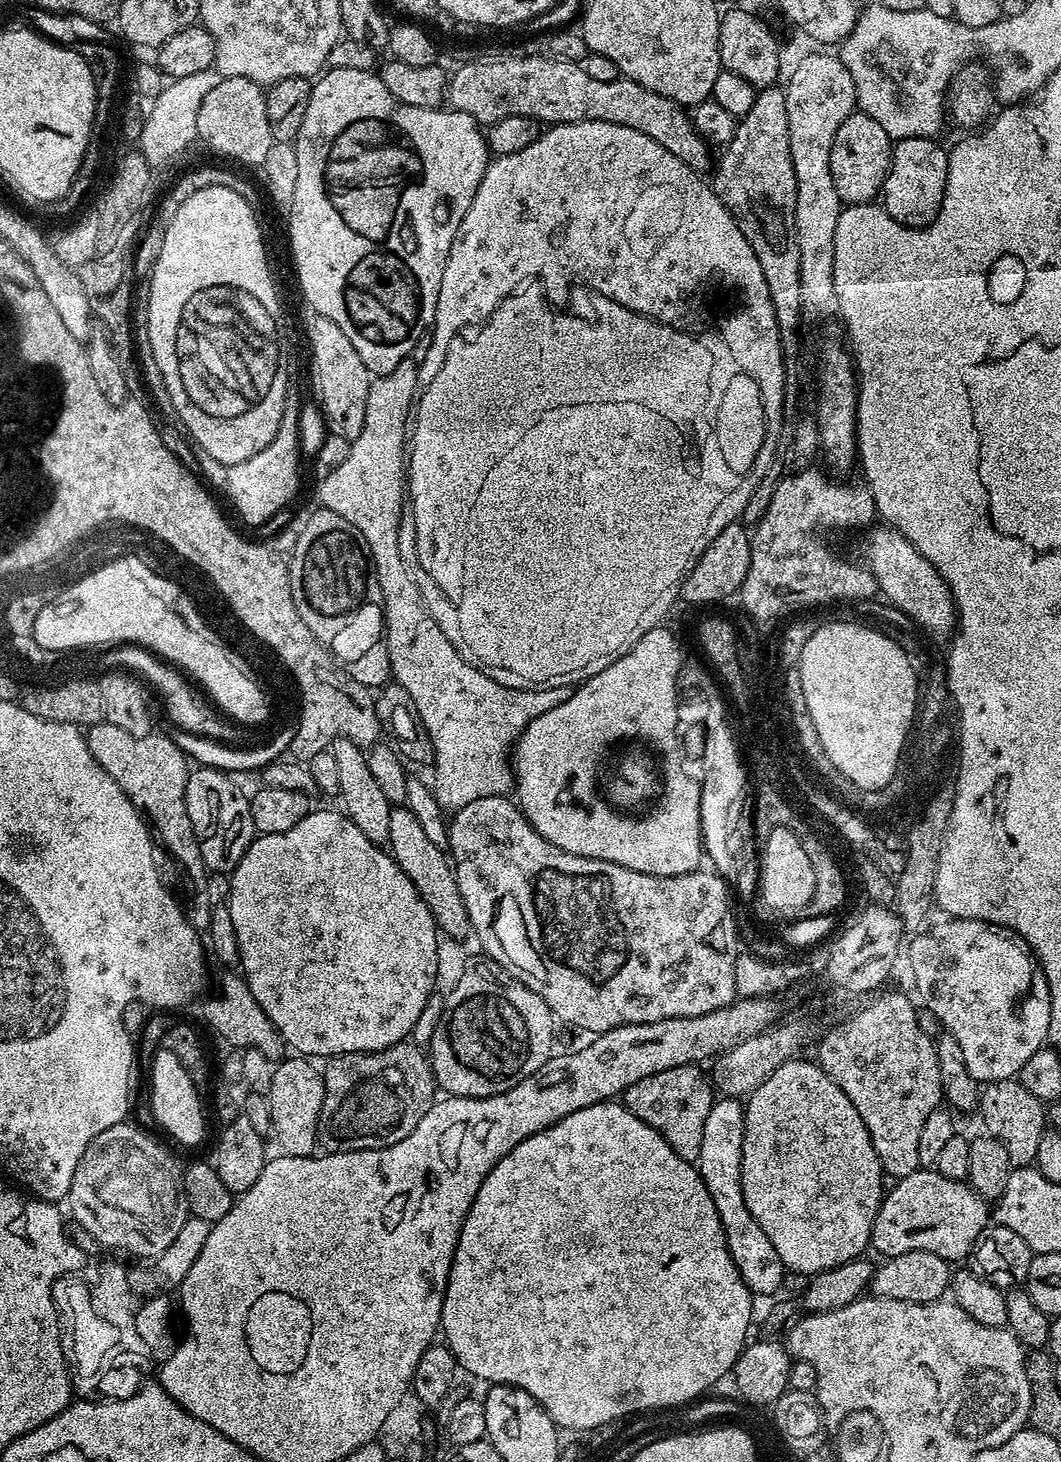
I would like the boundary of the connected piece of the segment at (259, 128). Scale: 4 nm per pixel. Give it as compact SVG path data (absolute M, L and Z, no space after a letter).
M237 76L223 77L198 110L197 141L205 144L212 152L217 152L228 162L234 162L236 154L237 165L263 165L266 153L270 151L273 138L270 134L270 122L266 122L265 89L261 85L250 82L250 78Z

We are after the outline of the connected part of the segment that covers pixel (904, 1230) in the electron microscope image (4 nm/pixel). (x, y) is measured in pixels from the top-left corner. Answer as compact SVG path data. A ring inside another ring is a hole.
M918 1170L909 1176L901 1176L894 1190L885 1192L878 1214L872 1227L873 1249L881 1252L881 1257L910 1254L914 1250L926 1250L930 1254L938 1254L938 1258L955 1262L969 1255L982 1230L990 1223L990 1208L984 1199L978 1195L972 1185L954 1178L946 1178L935 1170Z

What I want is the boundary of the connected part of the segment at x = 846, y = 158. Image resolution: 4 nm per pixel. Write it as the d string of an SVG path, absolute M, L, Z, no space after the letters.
M855 110L838 127L830 150L830 172L833 174L834 189L845 205L870 204L881 195L884 179L892 161L894 141L865 112Z

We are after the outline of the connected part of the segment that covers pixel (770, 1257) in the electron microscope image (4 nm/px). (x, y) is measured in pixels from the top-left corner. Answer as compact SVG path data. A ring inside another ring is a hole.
M736 1098L717 1099L706 1117L706 1127L702 1129L698 1167L702 1182L706 1182L706 1190L710 1190L710 1198L714 1198L714 1210L718 1210L730 1258L734 1258L734 1266L738 1266L738 1274L742 1274L742 1282L746 1282L753 1297L760 1298L774 1295L783 1286L786 1269L762 1226L754 1222L754 1214L746 1210L746 1198L742 1194L743 1137L744 1104Z

